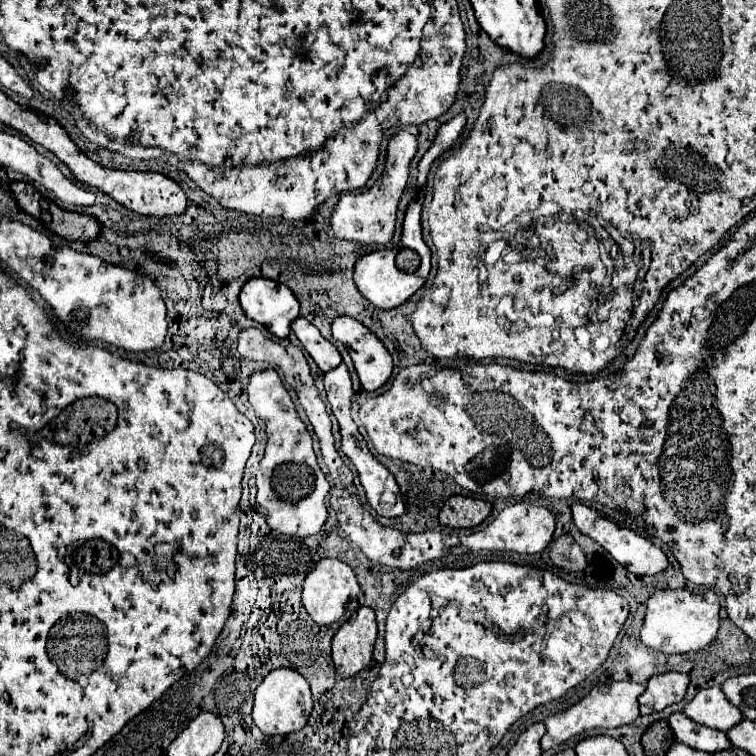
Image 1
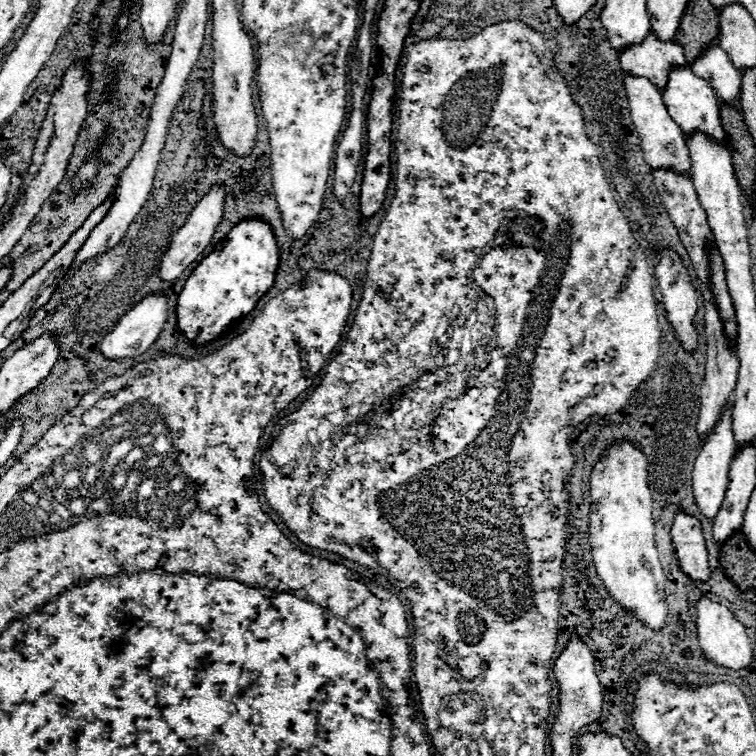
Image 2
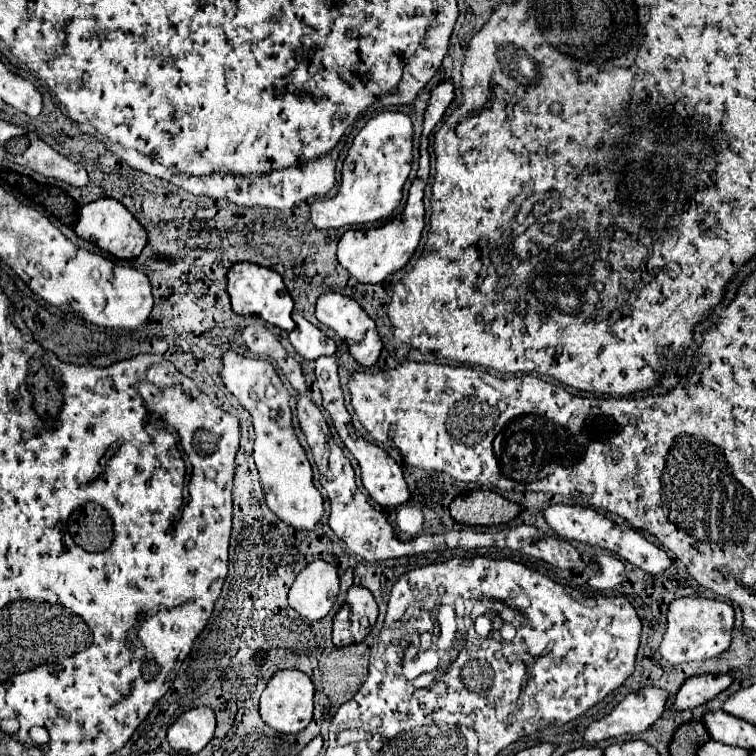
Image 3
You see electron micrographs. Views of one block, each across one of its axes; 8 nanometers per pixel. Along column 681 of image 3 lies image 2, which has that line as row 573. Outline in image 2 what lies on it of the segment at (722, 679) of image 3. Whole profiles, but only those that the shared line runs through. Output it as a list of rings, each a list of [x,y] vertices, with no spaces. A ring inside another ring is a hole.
[[[682,508],[674,516],[672,522],[672,544],[676,550],[676,558],[680,568],[692,580],[708,580],[710,564],[708,564],[708,548],[702,534],[702,524],[698,518],[686,514]]]

